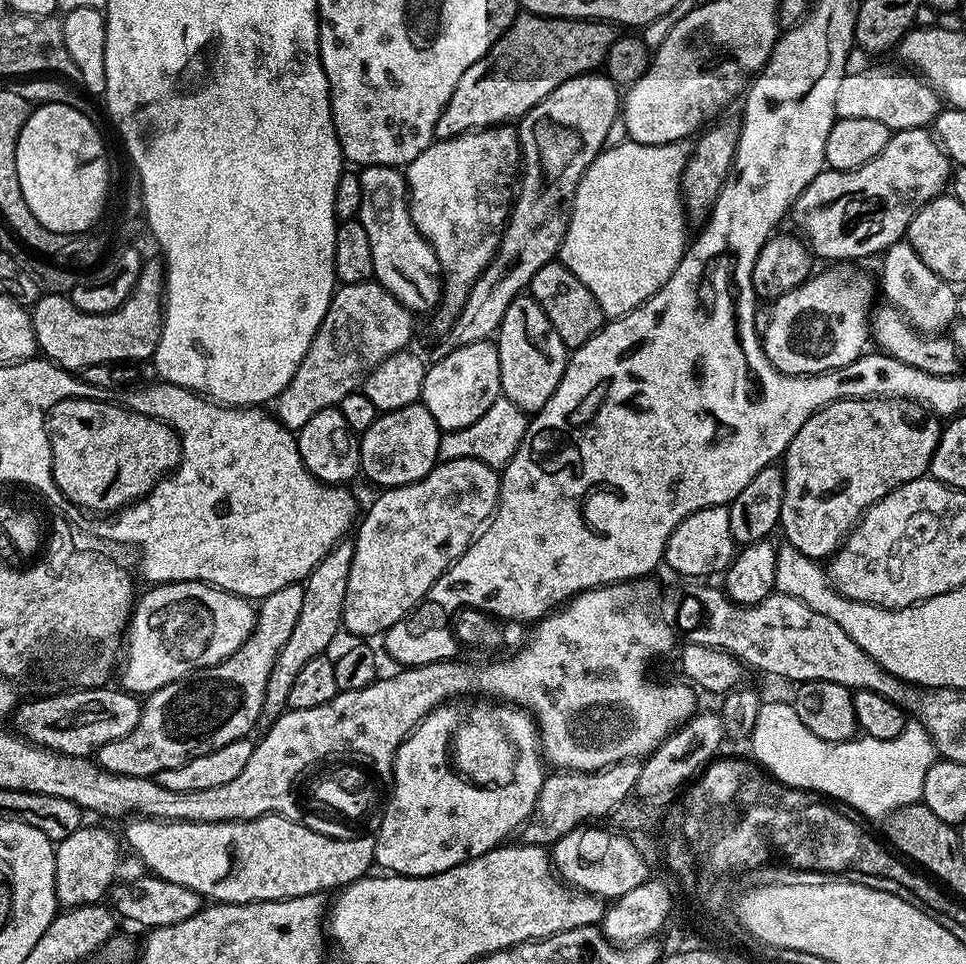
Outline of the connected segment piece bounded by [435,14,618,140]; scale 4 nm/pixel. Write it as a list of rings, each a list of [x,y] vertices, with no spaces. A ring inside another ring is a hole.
[[[517,15],[482,59],[474,62],[474,66],[470,66],[470,70],[458,78],[458,86],[454,86],[454,94],[450,94],[450,102],[436,123],[435,139],[449,140],[467,132],[479,132],[481,128],[494,128],[519,121],[532,107],[538,106],[552,91],[557,90],[562,82],[576,75],[595,73],[603,65],[617,35],[617,25],[606,20],[559,20],[549,16]]]

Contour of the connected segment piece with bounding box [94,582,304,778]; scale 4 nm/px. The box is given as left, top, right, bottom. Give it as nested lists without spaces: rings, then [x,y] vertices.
[[[295,582],[274,590],[274,594],[265,596],[256,608],[256,624],[246,642],[230,658],[218,662],[209,668],[199,668],[189,676],[178,678],[159,692],[147,693],[140,709],[138,726],[130,734],[117,740],[106,742],[96,749],[94,759],[106,770],[114,774],[127,776],[150,776],[155,778],[162,770],[170,770],[174,766],[186,763],[190,758],[198,758],[202,754],[210,754],[226,742],[243,740],[249,735],[248,731],[261,719],[266,698],[266,682],[270,678],[270,670],[274,670],[274,658],[278,658],[278,650],[286,646],[286,641],[298,622],[298,614],[302,610],[303,583]]]

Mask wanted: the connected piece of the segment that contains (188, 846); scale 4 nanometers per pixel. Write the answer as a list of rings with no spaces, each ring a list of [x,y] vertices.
[[[271,814],[267,816],[259,816],[253,820],[222,820],[220,822],[186,822],[185,820],[155,820],[149,816],[136,816],[135,818],[129,819],[132,820],[124,828],[123,839],[126,841],[128,839],[128,844],[130,847],[136,851],[136,856],[145,864],[147,871],[153,876],[158,878],[166,878],[166,882],[178,882],[178,886],[186,886],[188,890],[194,890],[198,895],[204,897],[205,901],[208,902],[219,902],[222,904],[245,904],[246,902],[258,902],[259,900],[285,900],[286,898],[298,898],[299,896],[315,896],[317,894],[323,893],[325,890],[323,888],[332,888],[331,890],[339,890],[344,887],[345,884],[352,884],[355,880],[361,880],[366,875],[369,875],[370,869],[368,867],[373,867],[375,854],[374,846],[376,845],[375,839],[368,834],[353,834],[350,838],[330,838],[326,834],[318,834],[318,830],[310,830],[305,824],[298,820],[291,820],[285,816],[273,816]]]

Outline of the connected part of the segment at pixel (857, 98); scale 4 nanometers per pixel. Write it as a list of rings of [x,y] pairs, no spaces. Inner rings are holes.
[[[868,68],[865,72],[849,71],[840,79],[838,94],[834,98],[837,117],[841,120],[870,118],[870,122],[882,122],[882,126],[889,130],[931,125],[936,115],[942,111],[942,101],[927,83],[908,76],[903,76],[892,68]]]

